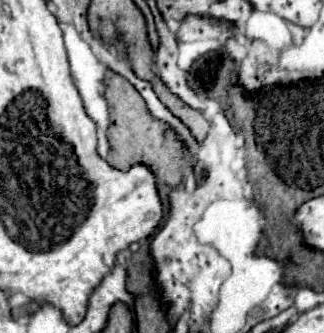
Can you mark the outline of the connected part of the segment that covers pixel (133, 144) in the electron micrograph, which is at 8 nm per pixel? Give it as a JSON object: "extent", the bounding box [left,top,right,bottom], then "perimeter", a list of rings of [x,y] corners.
{"extent":[107,72,189,200],"perimeter":[[[107,72],[107,100],[111,106],[111,126],[109,126],[111,152],[107,156],[107,162],[113,168],[119,168],[123,172],[131,168],[131,164],[147,164],[147,168],[155,172],[159,196],[165,200],[169,190],[181,184],[183,170],[185,170],[185,164],[189,162],[189,156],[185,156],[185,150],[179,144],[175,132],[169,132],[167,124],[149,116],[145,100],[119,74]]]}

